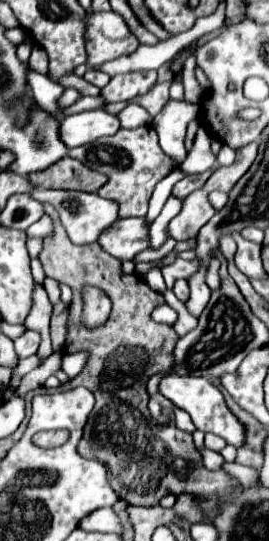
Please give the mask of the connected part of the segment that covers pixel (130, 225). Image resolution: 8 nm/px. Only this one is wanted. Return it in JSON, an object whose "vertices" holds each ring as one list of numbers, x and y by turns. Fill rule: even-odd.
{"vertices":[[130,217,117,219,109,225,97,239,97,243,113,257,123,261,133,259,139,251,147,249,149,245,149,225,145,217]]}

